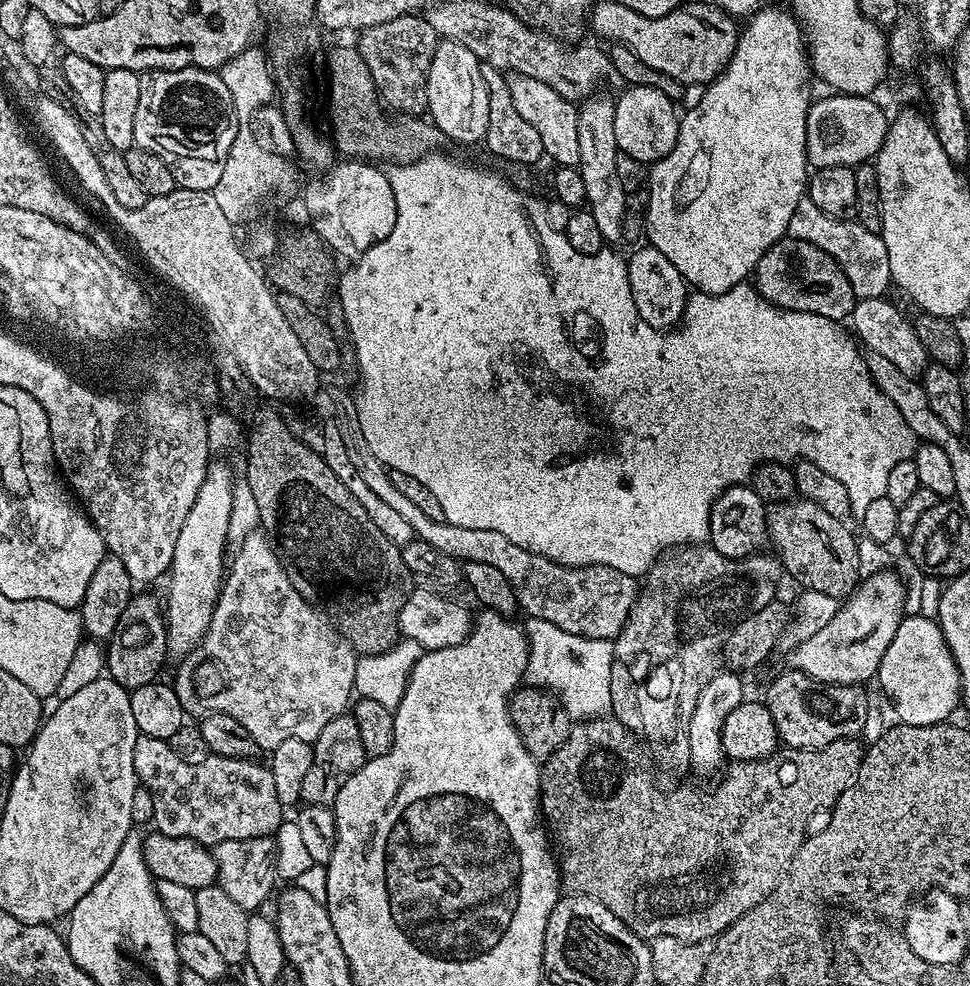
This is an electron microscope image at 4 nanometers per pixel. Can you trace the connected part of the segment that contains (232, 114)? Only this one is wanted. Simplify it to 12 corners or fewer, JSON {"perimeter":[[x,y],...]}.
{"perimeter":[[219,71],[140,77],[135,147],[212,192],[240,122]]}

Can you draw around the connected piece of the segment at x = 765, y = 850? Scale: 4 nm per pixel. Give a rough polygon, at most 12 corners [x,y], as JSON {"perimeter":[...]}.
{"perimeter":[[605,714],[543,761],[569,893],[711,941],[783,881],[859,739],[656,788]]}

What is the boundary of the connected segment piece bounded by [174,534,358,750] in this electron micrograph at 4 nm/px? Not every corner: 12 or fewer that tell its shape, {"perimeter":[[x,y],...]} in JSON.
{"perimeter":[[260,534],[174,679],[261,750],[345,715],[358,659]]}

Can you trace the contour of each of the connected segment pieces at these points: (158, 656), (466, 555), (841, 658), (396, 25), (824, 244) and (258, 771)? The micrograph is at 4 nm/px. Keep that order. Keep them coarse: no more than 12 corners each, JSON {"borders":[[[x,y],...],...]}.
{"borders":[[[133,595],[106,644],[106,672],[146,686],[168,655],[162,600]],[[334,419],[358,476],[434,550],[486,562],[525,617],[615,641],[637,577],[571,568],[494,530],[426,518],[394,486],[358,422]],[[892,570],[861,579],[790,652],[823,684],[867,685],[906,614]],[[409,14],[359,33],[385,109],[423,117],[438,37]],[[805,198],[787,235],[830,254],[857,300],[893,287],[879,232]],[[137,735],[155,831],[215,846],[285,823],[259,759]]]}

